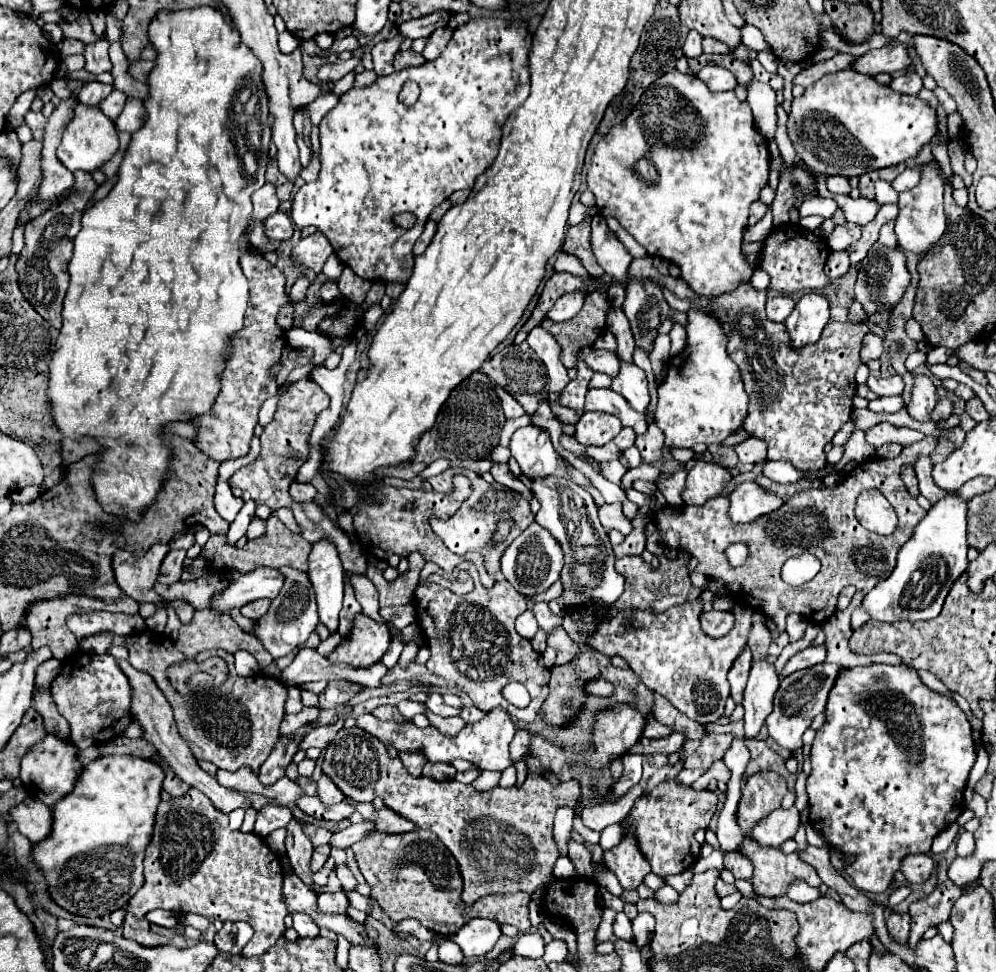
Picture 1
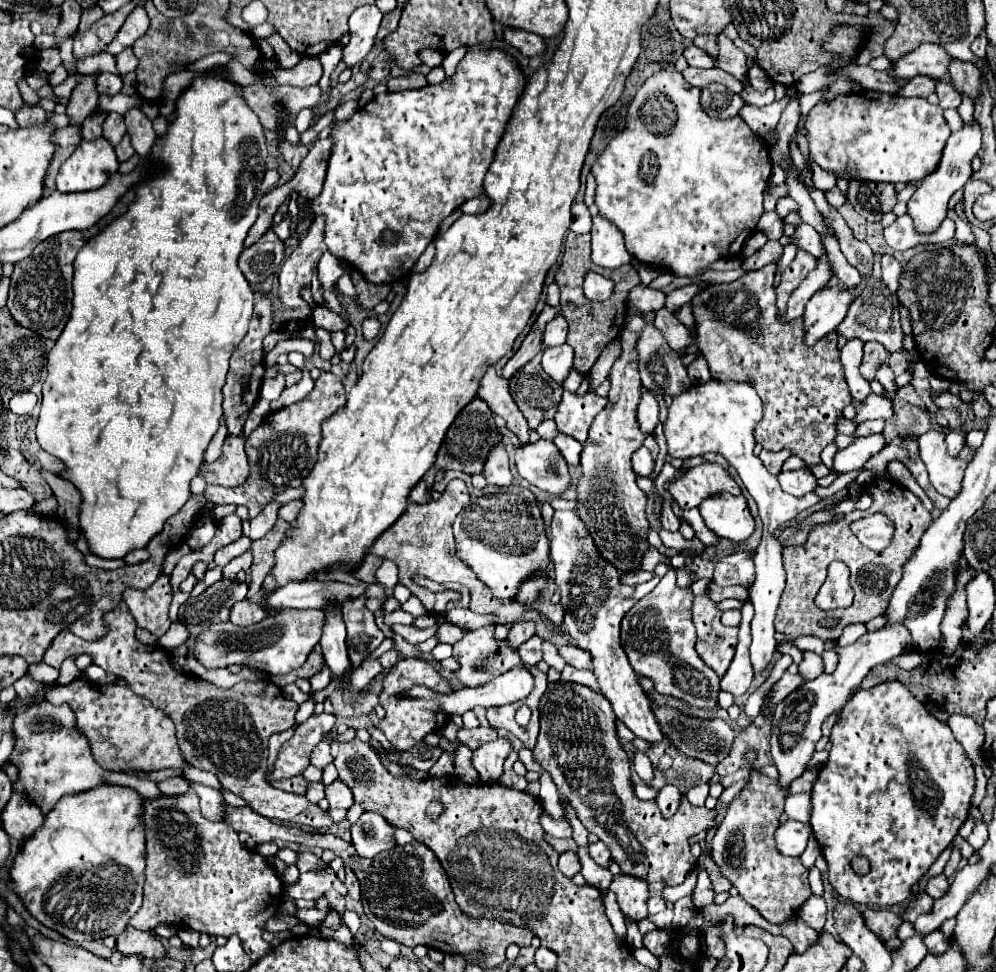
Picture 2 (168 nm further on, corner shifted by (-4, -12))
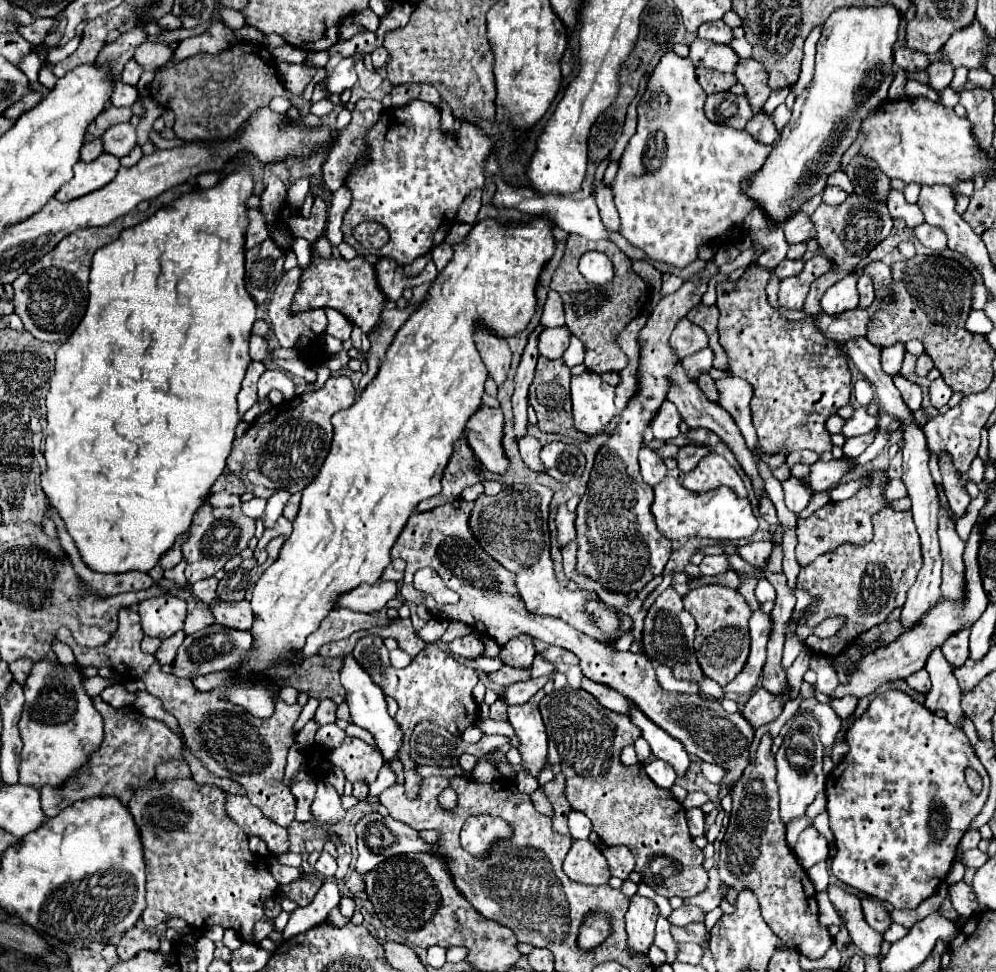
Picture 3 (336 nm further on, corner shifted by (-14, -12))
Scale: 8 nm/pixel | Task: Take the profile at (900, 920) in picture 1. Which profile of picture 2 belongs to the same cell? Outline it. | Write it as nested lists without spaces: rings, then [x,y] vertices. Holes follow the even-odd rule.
[[[869,908],[863,912],[865,924],[871,932],[879,932],[883,940],[889,940],[895,936],[897,928],[901,926],[901,916],[889,912],[889,910],[877,910],[877,908]]]

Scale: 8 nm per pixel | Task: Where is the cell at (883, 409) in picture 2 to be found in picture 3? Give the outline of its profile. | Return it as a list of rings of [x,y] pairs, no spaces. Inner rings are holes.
[[[859,408],[859,410],[855,410],[855,414],[845,422],[845,426],[843,426],[843,436],[851,438],[851,436],[867,434],[867,432],[871,432],[873,428],[877,428],[879,422],[881,422],[881,414],[871,416],[871,414],[867,412],[867,408]]]

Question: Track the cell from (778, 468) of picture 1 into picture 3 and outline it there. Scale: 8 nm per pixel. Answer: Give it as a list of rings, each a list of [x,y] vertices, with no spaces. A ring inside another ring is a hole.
[[[791,476],[783,482],[783,490],[785,490],[787,508],[797,514],[801,510],[805,510],[813,498],[813,490],[801,478],[795,478],[795,476]]]

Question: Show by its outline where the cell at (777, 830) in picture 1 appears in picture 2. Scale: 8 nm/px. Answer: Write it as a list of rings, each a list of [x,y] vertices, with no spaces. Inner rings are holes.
[[[787,820],[783,826],[777,828],[775,840],[777,840],[777,850],[781,854],[801,856],[803,850],[807,848],[807,842],[809,842],[809,828],[803,826],[801,822]]]

